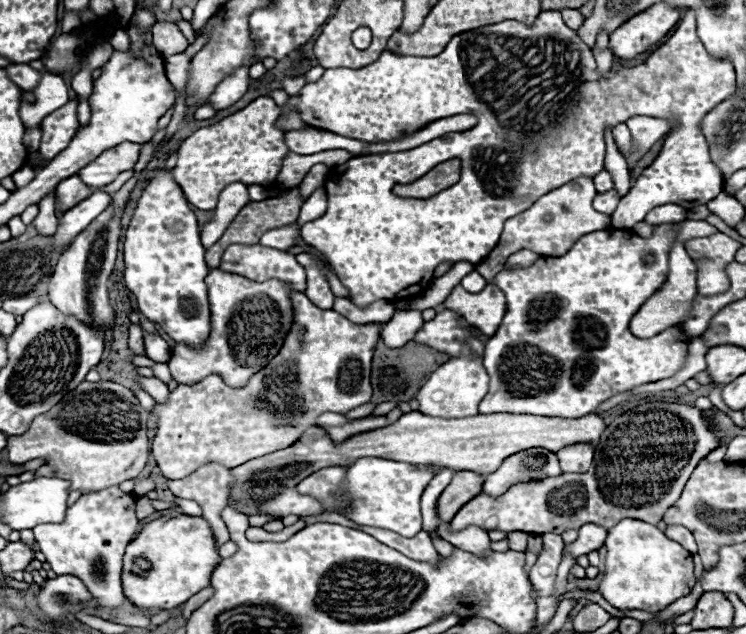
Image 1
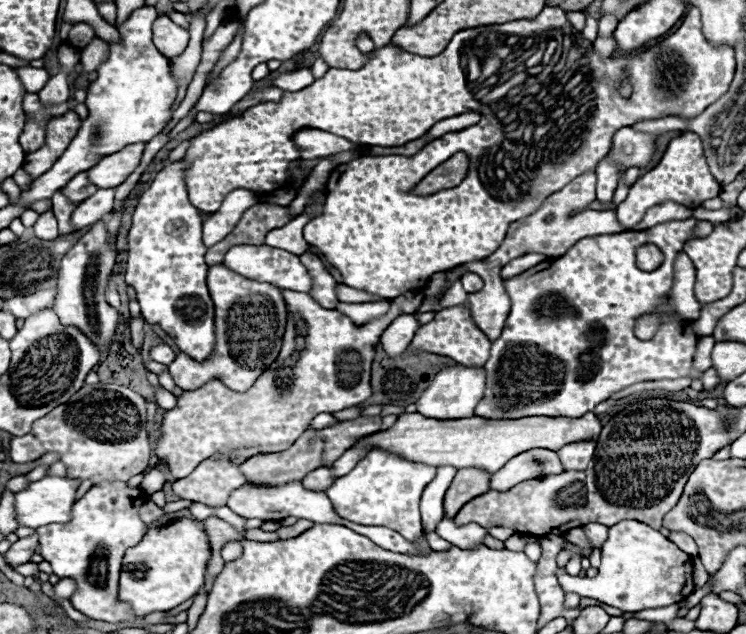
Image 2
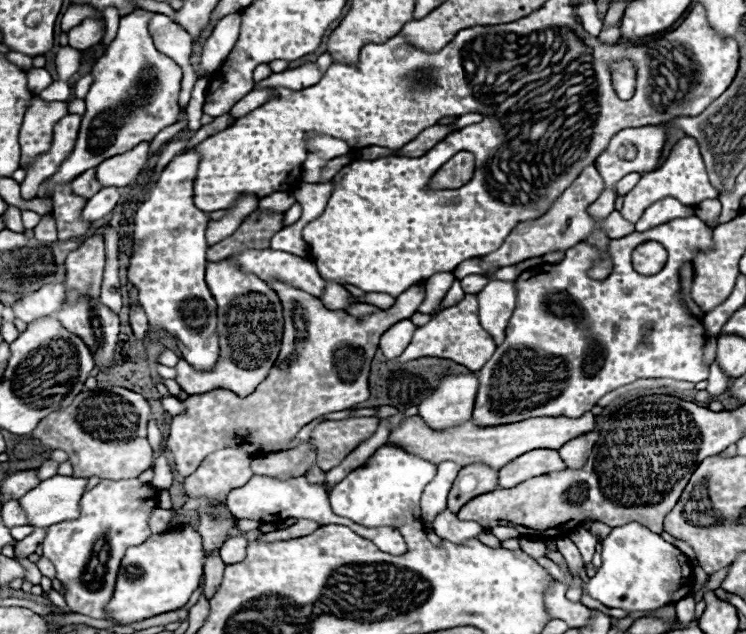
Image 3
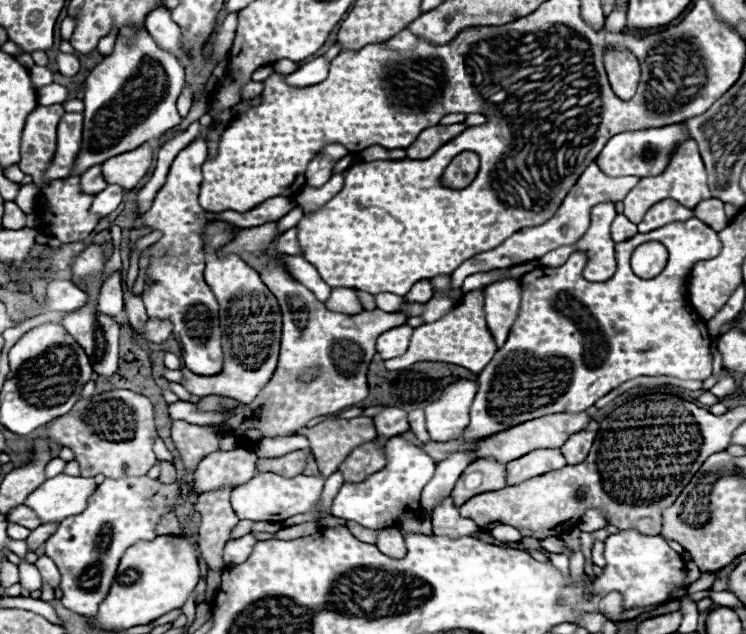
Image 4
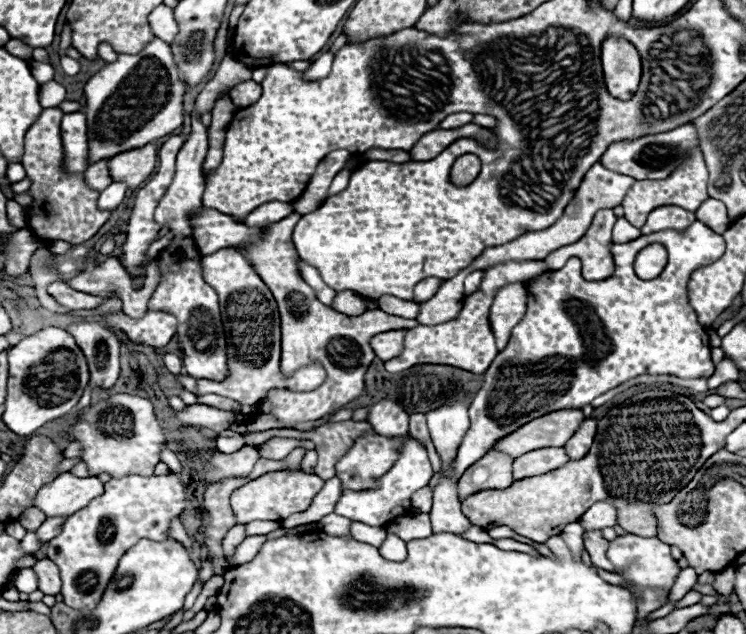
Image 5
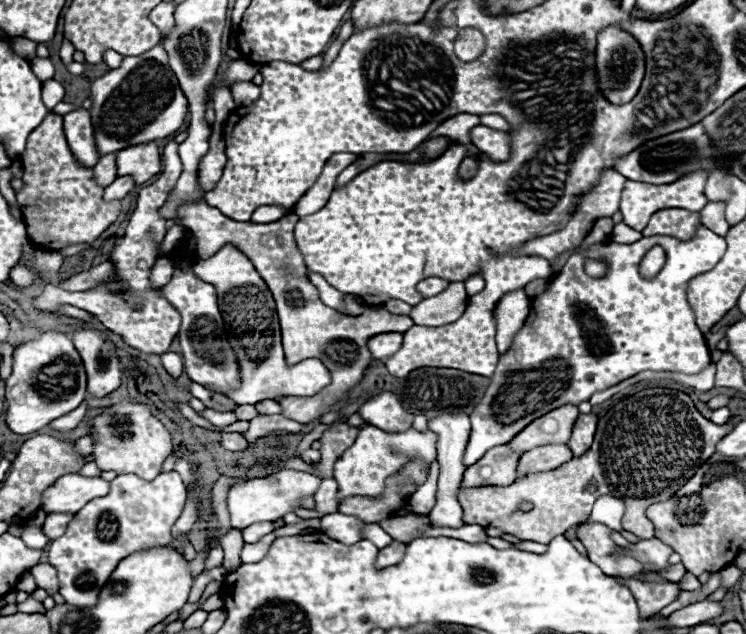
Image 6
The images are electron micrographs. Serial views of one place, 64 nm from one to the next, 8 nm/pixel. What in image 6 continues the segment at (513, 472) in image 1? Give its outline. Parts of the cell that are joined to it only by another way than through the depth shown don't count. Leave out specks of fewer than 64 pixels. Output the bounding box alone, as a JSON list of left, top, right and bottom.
[516,444,572,476]

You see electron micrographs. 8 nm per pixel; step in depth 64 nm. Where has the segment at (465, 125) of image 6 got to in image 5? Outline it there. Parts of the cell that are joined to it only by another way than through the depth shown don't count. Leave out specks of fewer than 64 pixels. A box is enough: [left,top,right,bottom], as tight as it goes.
[439,112,473,130]

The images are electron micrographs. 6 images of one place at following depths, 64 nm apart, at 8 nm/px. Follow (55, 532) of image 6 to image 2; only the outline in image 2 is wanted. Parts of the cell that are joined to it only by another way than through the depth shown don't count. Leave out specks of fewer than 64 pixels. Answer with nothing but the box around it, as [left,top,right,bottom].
[2,534,38,568]

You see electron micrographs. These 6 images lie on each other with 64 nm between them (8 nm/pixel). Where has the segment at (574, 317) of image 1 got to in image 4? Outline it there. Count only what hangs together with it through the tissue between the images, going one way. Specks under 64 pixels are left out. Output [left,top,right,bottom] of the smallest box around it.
[466,218,722,438]

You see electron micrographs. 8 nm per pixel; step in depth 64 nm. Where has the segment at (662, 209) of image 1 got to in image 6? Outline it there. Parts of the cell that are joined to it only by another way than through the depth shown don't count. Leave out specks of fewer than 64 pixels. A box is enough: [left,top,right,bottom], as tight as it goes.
[642,208,702,240]

